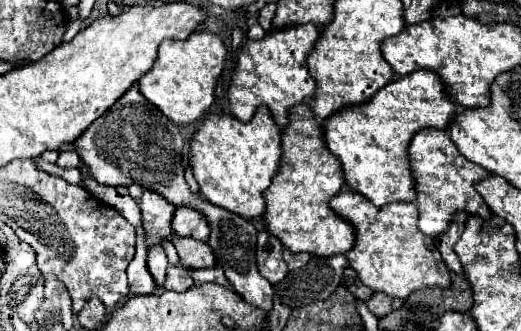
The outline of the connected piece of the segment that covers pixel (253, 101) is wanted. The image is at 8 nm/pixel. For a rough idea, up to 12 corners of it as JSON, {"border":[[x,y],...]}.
{"border":[[315,24],[249,40],[231,74],[231,114],[285,114],[315,94]]}

